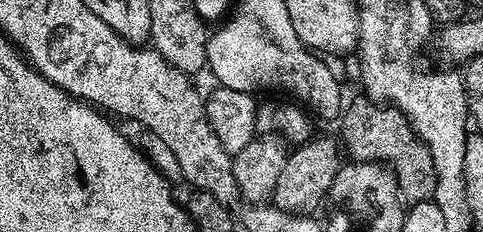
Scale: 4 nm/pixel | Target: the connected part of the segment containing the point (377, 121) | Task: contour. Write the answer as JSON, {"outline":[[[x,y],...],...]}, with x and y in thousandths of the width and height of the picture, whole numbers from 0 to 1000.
{"outline":[[[743,414],[735,444],[708,478],[710,595],[706,629],[737,698],[807,707],[826,759],[828,823],[845,875],[888,871],[905,828],[905,724],[896,707],[892,642],[863,586],[851,526],[818,457],[770,440]]]}

